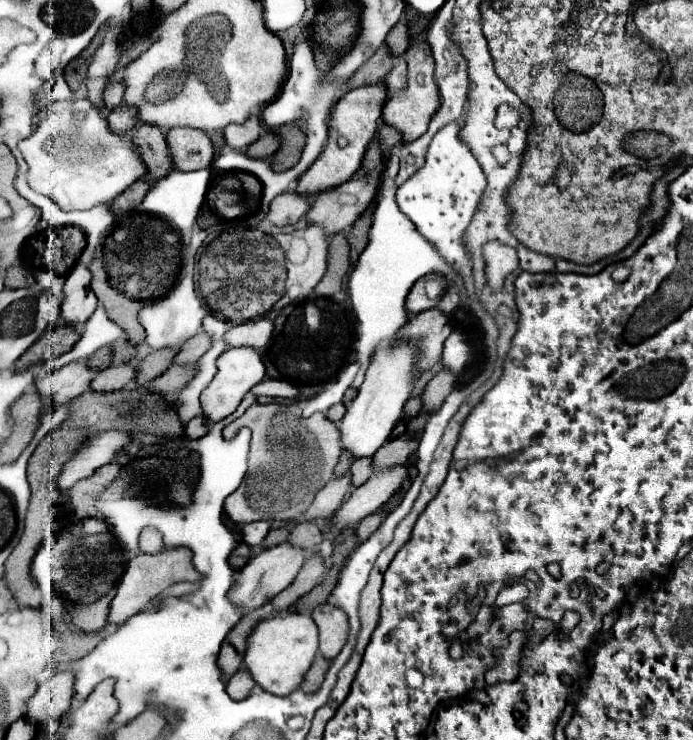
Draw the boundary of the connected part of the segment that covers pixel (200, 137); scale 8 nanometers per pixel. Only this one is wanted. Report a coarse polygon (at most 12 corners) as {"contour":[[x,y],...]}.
{"contour":[[173,127],[167,145],[179,171],[213,161],[213,143],[201,129]]}

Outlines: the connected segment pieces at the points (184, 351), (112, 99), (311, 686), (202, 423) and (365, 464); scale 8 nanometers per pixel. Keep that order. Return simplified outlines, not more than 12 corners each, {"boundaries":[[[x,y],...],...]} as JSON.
{"boundaries":[[[199,331],[181,347],[175,363],[197,363],[209,347],[209,335]],[[111,81],[105,89],[107,109],[123,103],[123,81]],[[317,655],[305,673],[301,689],[315,693],[321,687],[329,661]],[[203,415],[185,425],[187,439],[199,439],[207,433]],[[371,457],[351,465],[351,483],[359,487],[373,473]]]}

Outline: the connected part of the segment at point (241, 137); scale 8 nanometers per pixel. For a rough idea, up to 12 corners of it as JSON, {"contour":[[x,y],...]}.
{"contour":[[261,119],[225,127],[227,145],[245,151],[263,133]]}

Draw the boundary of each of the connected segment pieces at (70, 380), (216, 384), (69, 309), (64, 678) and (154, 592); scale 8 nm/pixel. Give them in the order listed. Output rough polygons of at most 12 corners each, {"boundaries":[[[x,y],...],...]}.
{"boundaries":[[[87,359],[37,381],[47,405],[67,405],[91,389]],[[231,347],[201,393],[209,421],[231,415],[263,381],[263,355]],[[85,263],[65,283],[63,323],[85,323],[99,299]],[[57,671],[27,701],[27,719],[61,719],[73,671]],[[187,547],[137,555],[111,603],[125,623],[169,585],[197,583]]]}

